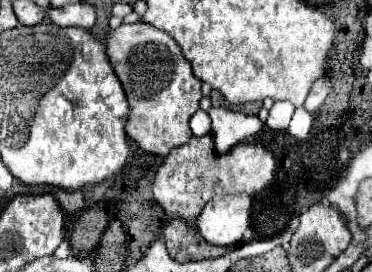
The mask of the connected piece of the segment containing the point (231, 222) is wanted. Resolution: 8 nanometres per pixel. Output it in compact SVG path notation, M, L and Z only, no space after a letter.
M248 195L214 197L202 209L196 227L200 235L218 247L232 247L240 243L244 231L250 227L252 199Z

